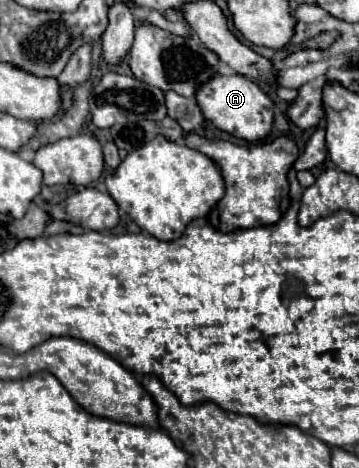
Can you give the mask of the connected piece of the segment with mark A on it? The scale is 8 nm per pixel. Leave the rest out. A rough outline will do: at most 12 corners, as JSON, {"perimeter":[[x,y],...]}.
{"perimeter":[[240,74],[196,94],[216,128],[258,142],[272,134],[274,102]]}

